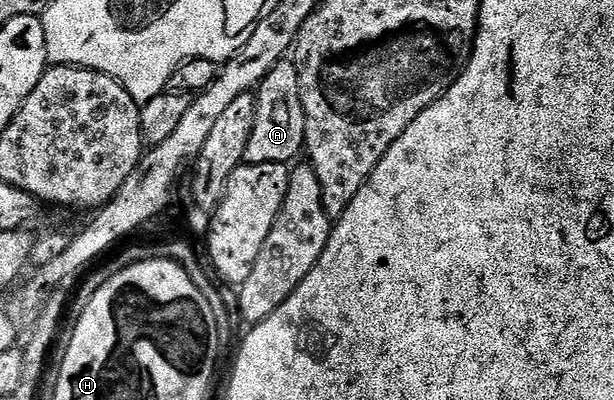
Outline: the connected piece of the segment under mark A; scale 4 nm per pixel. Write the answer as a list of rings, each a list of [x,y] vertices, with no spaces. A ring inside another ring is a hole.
[[[282,61],[274,65],[274,69],[270,69],[270,73],[262,80],[258,88],[254,133],[250,133],[250,145],[246,145],[244,162],[254,165],[291,164],[293,162],[291,159],[299,151],[301,154],[305,150],[304,130],[307,120],[302,109],[299,66],[292,61]]]

